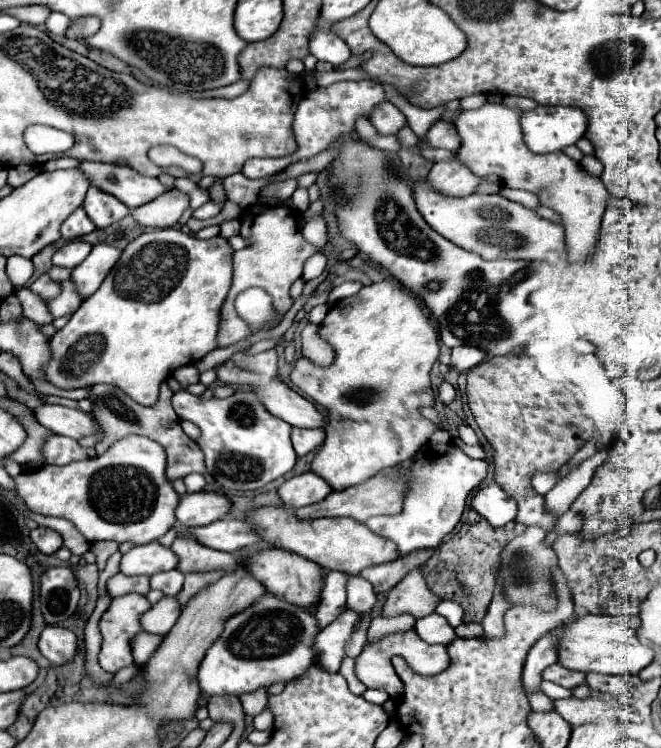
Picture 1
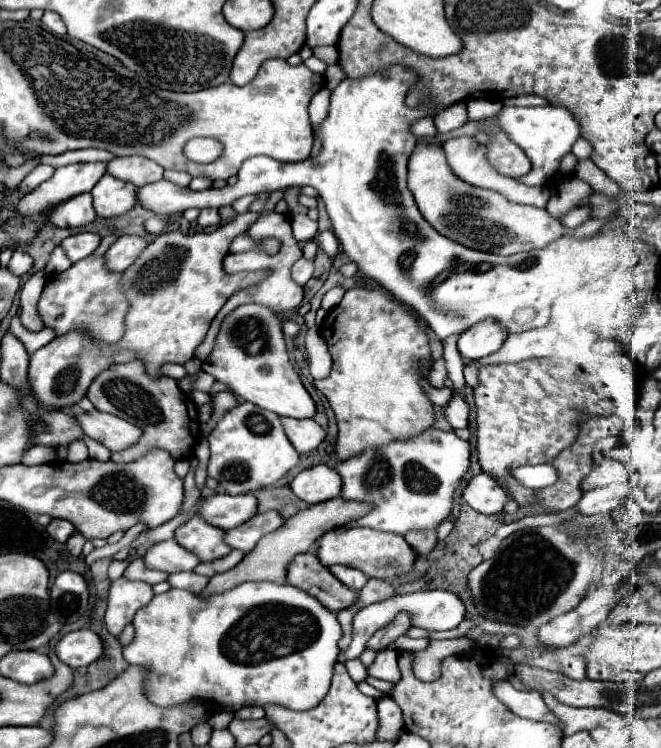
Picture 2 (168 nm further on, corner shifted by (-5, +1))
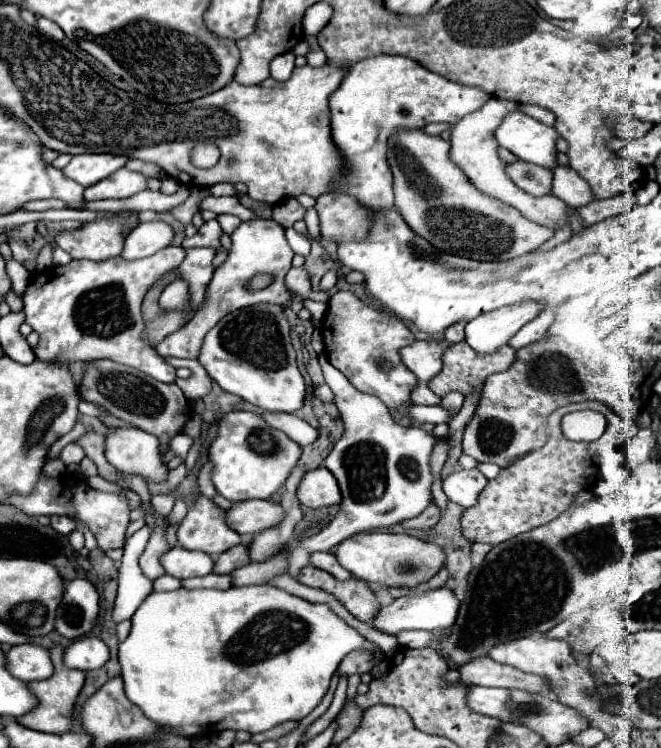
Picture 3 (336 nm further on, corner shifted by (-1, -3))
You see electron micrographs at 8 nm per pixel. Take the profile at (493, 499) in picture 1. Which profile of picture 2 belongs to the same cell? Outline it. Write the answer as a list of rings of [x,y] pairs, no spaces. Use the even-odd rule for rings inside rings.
[[[480,473],[470,479],[468,487],[462,493],[462,499],[476,511],[484,515],[502,513],[504,505],[508,503],[506,491],[486,473]]]

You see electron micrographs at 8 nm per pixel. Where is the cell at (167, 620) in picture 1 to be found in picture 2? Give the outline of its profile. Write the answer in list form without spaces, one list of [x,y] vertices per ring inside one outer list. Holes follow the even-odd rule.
[[[242,583],[234,589],[230,589],[228,593],[220,593],[214,595],[210,599],[202,599],[190,591],[184,589],[170,589],[162,595],[156,595],[148,605],[144,605],[136,615],[134,615],[134,629],[136,629],[136,637],[130,645],[124,647],[124,659],[130,665],[144,665],[150,669],[150,675],[146,679],[146,693],[150,697],[150,701],[154,701],[156,705],[180,705],[192,699],[202,699],[202,701],[214,701],[218,705],[266,705],[266,703],[278,703],[284,705],[288,709],[294,711],[306,711],[312,709],[314,705],[318,705],[328,689],[330,689],[330,679],[332,679],[332,667],[338,659],[338,639],[342,637],[342,629],[340,623],[336,619],[336,615],[328,609],[324,609],[320,605],[318,599],[310,597],[308,593],[302,593],[300,589],[292,587],[292,585],[276,585],[276,583]]]

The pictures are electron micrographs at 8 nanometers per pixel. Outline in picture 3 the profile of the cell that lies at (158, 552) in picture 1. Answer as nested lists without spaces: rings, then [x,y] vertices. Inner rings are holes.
[[[180,545],[172,547],[166,557],[162,557],[162,565],[168,575],[176,579],[190,579],[198,575],[208,575],[214,569],[214,559],[202,551],[186,551]]]

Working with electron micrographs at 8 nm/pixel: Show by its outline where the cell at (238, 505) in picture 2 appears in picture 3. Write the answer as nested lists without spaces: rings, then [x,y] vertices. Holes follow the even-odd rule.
[[[252,499],[252,501],[234,503],[234,507],[226,515],[226,521],[236,533],[246,537],[262,533],[262,529],[272,529],[284,519],[284,515],[286,511],[282,509],[280,503]]]

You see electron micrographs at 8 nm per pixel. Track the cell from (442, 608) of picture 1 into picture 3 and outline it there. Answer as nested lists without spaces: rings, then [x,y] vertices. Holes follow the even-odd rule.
[[[440,587],[440,589],[432,589],[414,597],[400,597],[396,599],[392,605],[382,607],[380,613],[376,615],[376,619],[372,621],[372,625],[384,633],[400,633],[406,629],[422,629],[422,631],[446,631],[450,629],[450,625],[454,625],[456,615],[458,615],[458,597],[452,589],[448,587]]]

